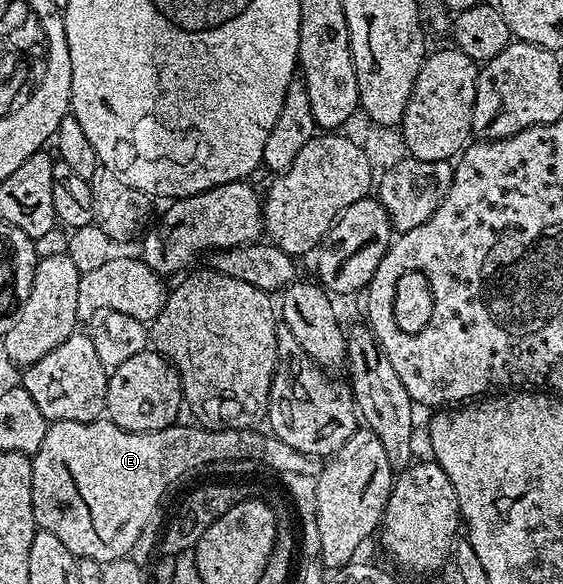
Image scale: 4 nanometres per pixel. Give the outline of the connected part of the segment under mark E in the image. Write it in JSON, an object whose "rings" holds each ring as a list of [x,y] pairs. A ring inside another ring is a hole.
{"rings":[[[107,418],[91,420],[90,422],[66,422],[65,420],[57,420],[49,423],[46,430],[46,438],[42,438],[42,446],[38,446],[38,450],[31,457],[32,461],[32,505],[34,506],[34,518],[39,531],[54,534],[54,538],[58,538],[58,542],[62,542],[62,546],[66,546],[66,550],[70,550],[73,556],[82,558],[94,558],[98,563],[106,565],[111,560],[123,560],[131,553],[134,546],[134,538],[138,538],[138,534],[142,534],[142,526],[146,526],[152,519],[152,515],[156,512],[156,507],[160,504],[160,499],[168,492],[168,487],[175,480],[183,478],[187,472],[192,472],[195,468],[200,468],[203,464],[220,464],[223,460],[252,460],[257,456],[264,464],[269,464],[276,472],[289,472],[292,476],[309,476],[315,478],[320,475],[324,469],[325,461],[319,456],[311,456],[310,454],[302,454],[298,450],[294,450],[294,446],[286,446],[286,442],[282,442],[277,436],[265,434],[259,436],[258,433],[252,432],[251,427],[233,428],[231,426],[221,427],[221,432],[211,432],[208,426],[200,426],[204,428],[191,428],[188,424],[177,422],[168,428],[163,428],[157,432],[127,432],[118,426],[114,426],[114,422]]]}

